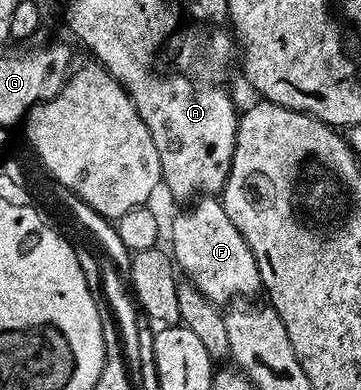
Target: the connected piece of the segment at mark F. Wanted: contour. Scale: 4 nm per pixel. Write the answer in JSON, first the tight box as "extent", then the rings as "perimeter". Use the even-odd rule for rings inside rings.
{"extent":[170,195,263,307],"perimeter":[[[210,195],[202,198],[204,209],[200,209],[200,217],[192,221],[192,227],[188,221],[179,221],[177,218],[171,224],[170,251],[177,268],[182,273],[186,272],[187,280],[218,307],[235,299],[251,298],[256,292],[259,294],[263,285],[252,249],[231,223],[223,204]]]}

